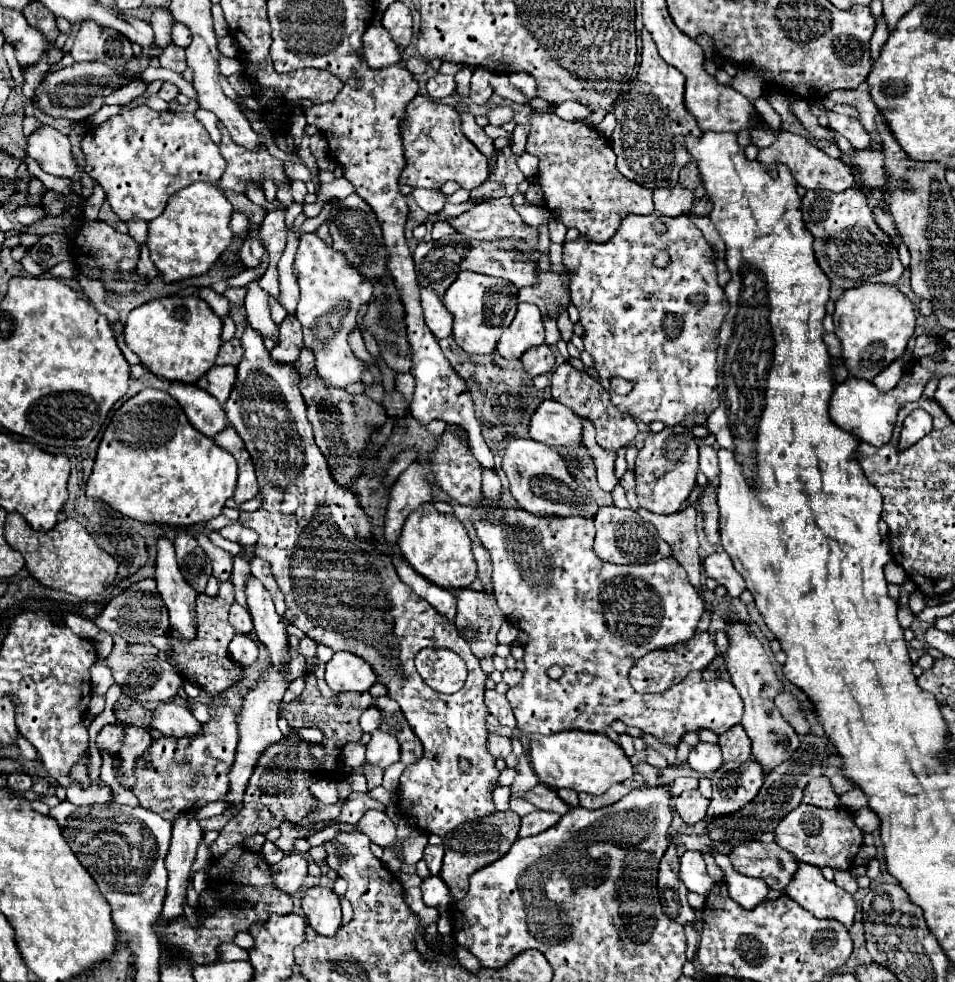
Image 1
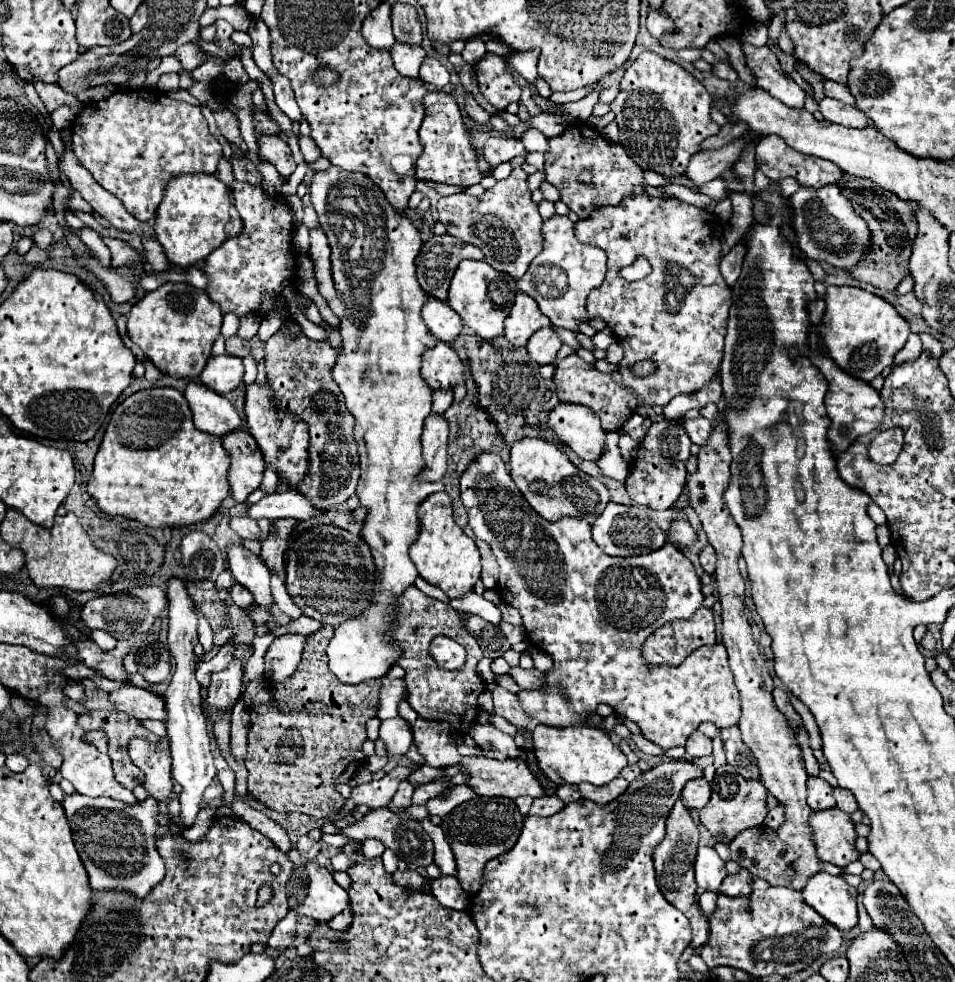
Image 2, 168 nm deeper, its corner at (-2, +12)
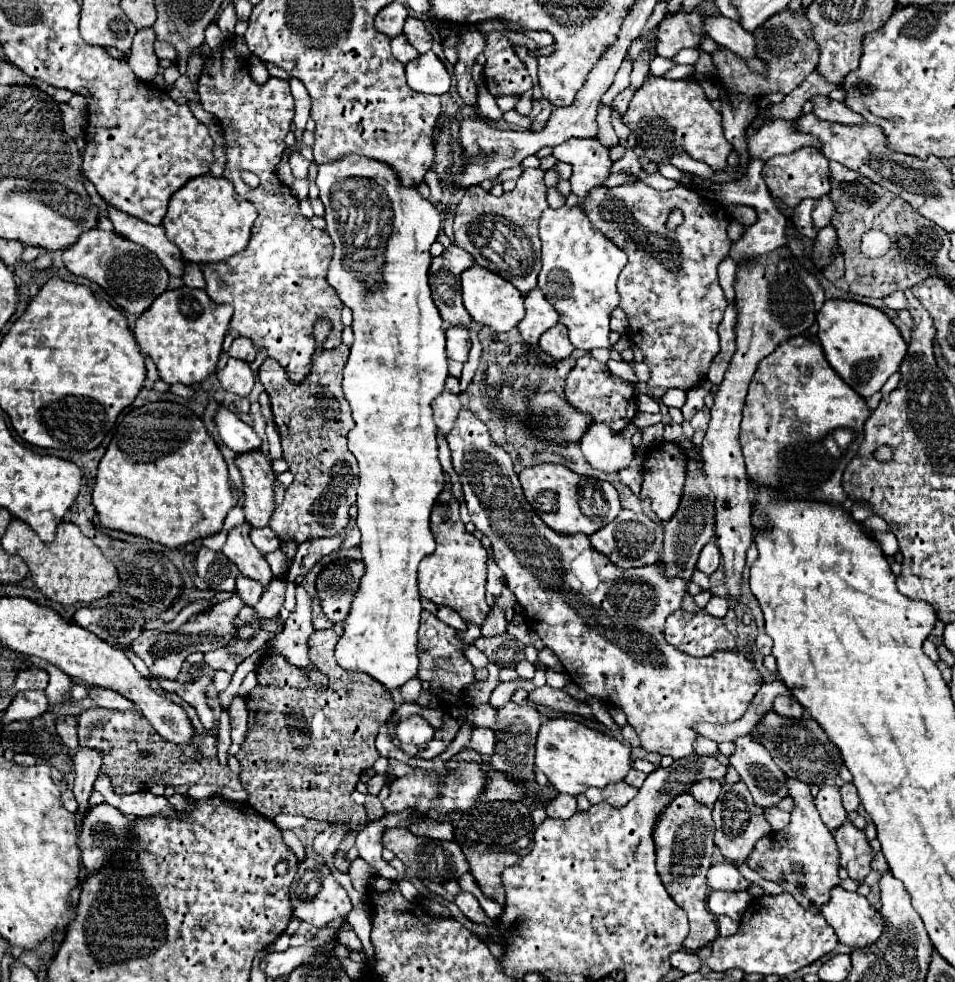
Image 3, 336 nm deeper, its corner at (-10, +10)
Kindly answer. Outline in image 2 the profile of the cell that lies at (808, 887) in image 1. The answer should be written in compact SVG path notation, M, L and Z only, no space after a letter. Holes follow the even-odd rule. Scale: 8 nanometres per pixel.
M827 872L811 876L803 898L837 930L847 932L857 926L857 888L849 886L841 876Z

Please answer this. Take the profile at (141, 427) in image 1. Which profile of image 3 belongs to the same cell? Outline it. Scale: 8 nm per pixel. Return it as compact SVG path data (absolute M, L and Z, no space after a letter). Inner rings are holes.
M149 402L123 418L119 432L113 436L99 462L91 496L103 526L143 536L169 548L219 532L227 512L237 504L237 496L233 494L227 474L227 462L213 436L207 432L205 422L189 408L175 402Z

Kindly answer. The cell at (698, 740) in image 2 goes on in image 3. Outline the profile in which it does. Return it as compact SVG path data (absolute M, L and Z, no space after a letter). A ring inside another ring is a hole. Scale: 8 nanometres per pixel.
M699 736L695 740L695 752L699 756L715 756L717 754L717 742L713 742L711 738L705 738L705 736Z

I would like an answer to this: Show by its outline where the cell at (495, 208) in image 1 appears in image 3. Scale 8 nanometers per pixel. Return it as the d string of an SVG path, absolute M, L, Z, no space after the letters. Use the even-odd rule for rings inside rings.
M525 168L517 178L517 186L501 196L493 196L481 186L471 186L455 208L455 244L467 250L479 266L509 280L523 294L537 286L537 274L541 270L541 242L537 226L543 210L547 208L543 174L545 172L541 168Z

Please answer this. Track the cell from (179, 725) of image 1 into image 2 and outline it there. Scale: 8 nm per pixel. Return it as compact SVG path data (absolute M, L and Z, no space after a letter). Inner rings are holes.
M121 686L113 692L109 692L109 700L115 706L115 710L121 710L137 720L165 720L165 704L161 696L155 696L143 688L135 686Z

